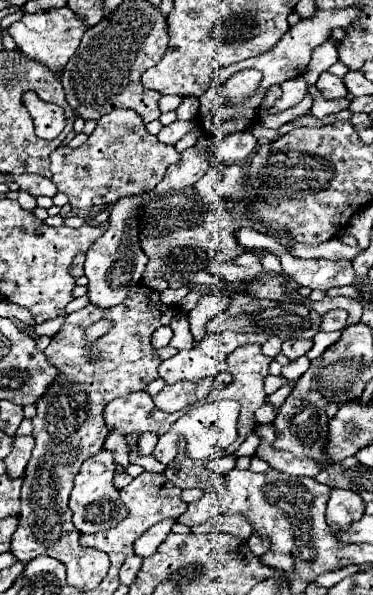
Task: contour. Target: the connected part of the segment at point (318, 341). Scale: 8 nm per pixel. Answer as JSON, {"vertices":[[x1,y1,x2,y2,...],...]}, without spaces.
{"vertices":[[319,332,315,338,313,338,313,348,307,352,307,358,313,360,317,356,321,356,331,344,335,344,335,340,339,338,339,332]]}

